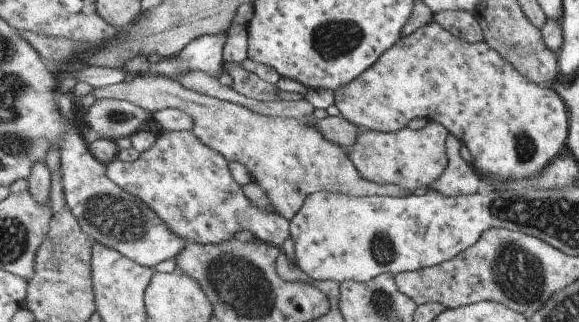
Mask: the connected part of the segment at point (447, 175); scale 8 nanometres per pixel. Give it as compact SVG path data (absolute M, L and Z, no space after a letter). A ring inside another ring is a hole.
M450 134L445 139L446 165L436 179L426 187L444 196L463 196L476 193L478 179L460 158L458 149L461 143Z

